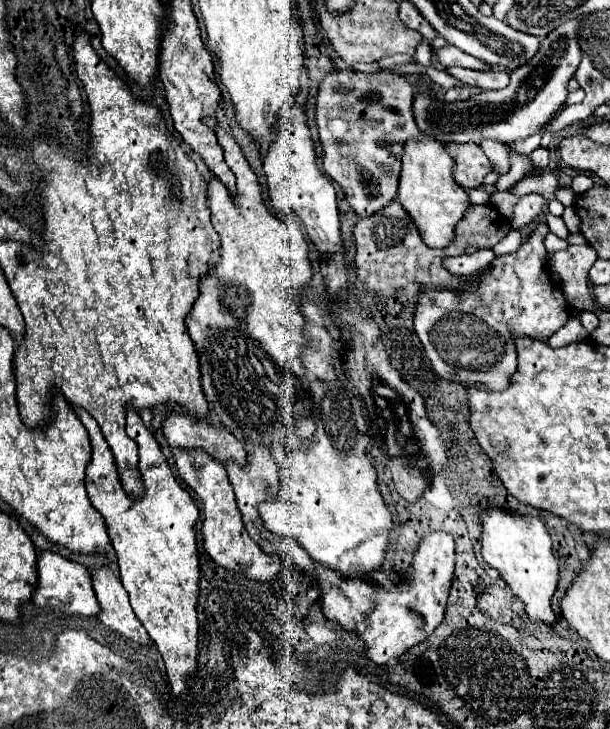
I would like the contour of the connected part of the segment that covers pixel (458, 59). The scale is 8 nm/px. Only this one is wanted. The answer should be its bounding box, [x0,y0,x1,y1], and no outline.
[436,45,494,71]

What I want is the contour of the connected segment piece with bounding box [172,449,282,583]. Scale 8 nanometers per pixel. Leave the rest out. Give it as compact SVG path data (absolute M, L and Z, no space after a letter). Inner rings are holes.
M174 449L174 459L176 459L176 467L180 477L184 479L186 485L190 485L200 503L202 503L202 511L204 511L204 547L208 551L208 555L214 559L216 565L228 569L228 571L236 571L242 573L246 579L252 581L260 581L260 583L272 583L278 579L280 571L282 571L282 563L280 559L274 559L270 555L266 555L248 535L248 531L244 529L240 511L236 507L236 497L232 491L232 485L228 481L226 469L214 461L210 455L206 455L202 449L198 451L186 451L186 449Z

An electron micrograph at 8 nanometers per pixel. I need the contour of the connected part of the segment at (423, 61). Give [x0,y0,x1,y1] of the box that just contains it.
[414,39,432,67]

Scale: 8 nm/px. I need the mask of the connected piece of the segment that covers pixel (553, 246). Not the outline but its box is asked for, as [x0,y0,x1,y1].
[544,233,570,251]

